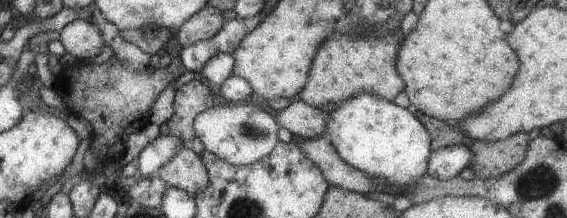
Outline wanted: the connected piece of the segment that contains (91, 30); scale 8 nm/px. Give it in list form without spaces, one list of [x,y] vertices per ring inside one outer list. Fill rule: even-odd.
[[[79,18],[62,29],[60,40],[66,52],[77,57],[81,63],[99,55],[106,45],[99,27]]]

